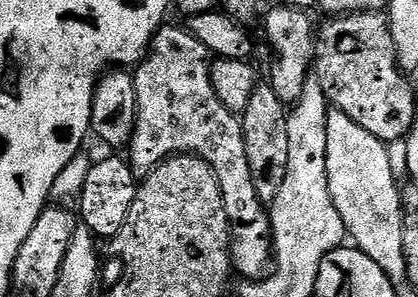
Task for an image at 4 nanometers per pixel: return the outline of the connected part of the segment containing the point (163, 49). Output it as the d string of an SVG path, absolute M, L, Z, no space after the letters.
M171 22L163 23L158 29L158 33L153 38L150 44L150 51L146 54L142 63L137 65L136 71L133 73L136 90L136 118L134 124L134 133L131 135L128 145L128 159L131 168L138 174L149 174L162 164L165 160L169 161L176 155L182 153L190 153L200 157L202 160L207 160L212 166L212 170L216 174L216 178L220 182L220 190L224 194L224 210L228 210L228 218L230 219L230 254L232 257L232 268L235 273L240 274L239 277L243 281L254 280L260 281L271 271L272 268L272 253L274 251L273 230L270 226L270 213L267 205L263 204L262 199L256 194L256 186L252 182L252 170L248 170L248 154L244 154L244 134L242 133L242 121L235 113L228 110L228 106L224 106L224 102L220 102L220 98L216 98L216 90L212 88L212 78L210 77L210 66L212 63L212 53L207 49L200 39L193 35L186 26L181 23L170 24Z

